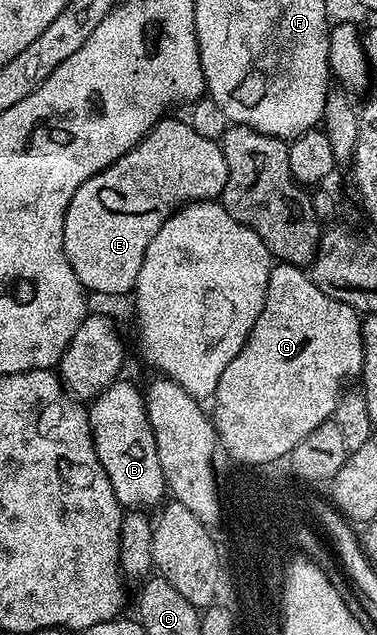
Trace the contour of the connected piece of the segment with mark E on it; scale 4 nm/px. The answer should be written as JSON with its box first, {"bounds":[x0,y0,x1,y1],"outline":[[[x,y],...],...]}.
{"bounds":[62,116,226,297],"outline":[[[172,116],[161,117],[156,126],[134,148],[126,151],[126,155],[119,157],[110,167],[98,171],[98,175],[86,179],[86,183],[82,183],[82,187],[78,187],[78,191],[74,191],[74,199],[70,199],[70,207],[66,207],[64,230],[62,231],[66,259],[70,263],[74,275],[78,275],[78,279],[84,284],[85,290],[89,294],[105,293],[108,297],[116,297],[119,293],[131,294],[136,288],[138,271],[142,271],[142,259],[146,259],[146,247],[150,247],[150,239],[154,239],[154,235],[158,235],[162,223],[166,223],[166,219],[172,216],[177,209],[183,209],[184,206],[190,205],[194,201],[214,201],[223,194],[226,187],[226,159],[223,151],[220,150],[220,142],[206,139],[206,135],[198,135],[198,131],[187,120],[179,121],[178,118]]]}

